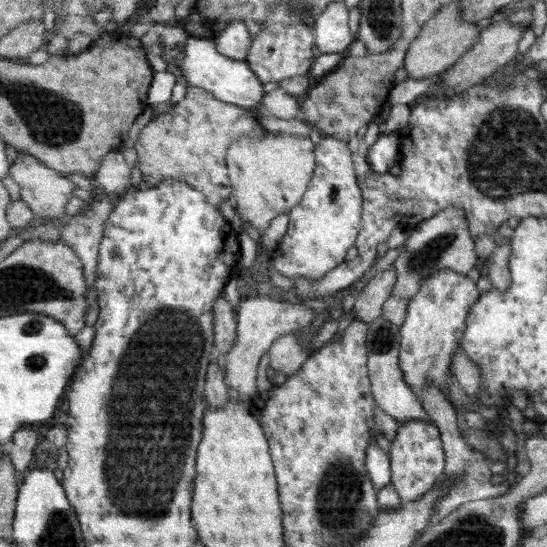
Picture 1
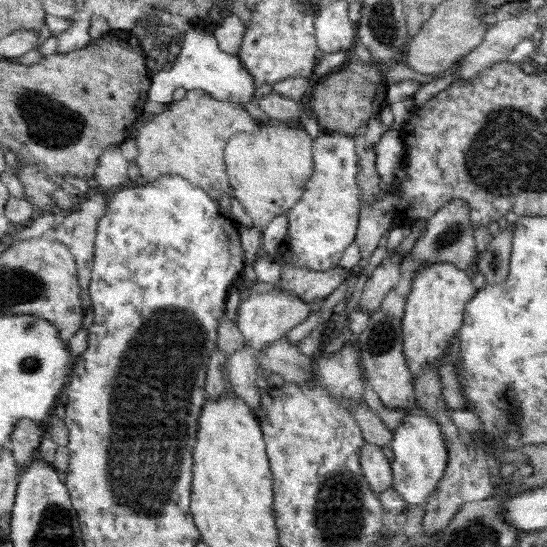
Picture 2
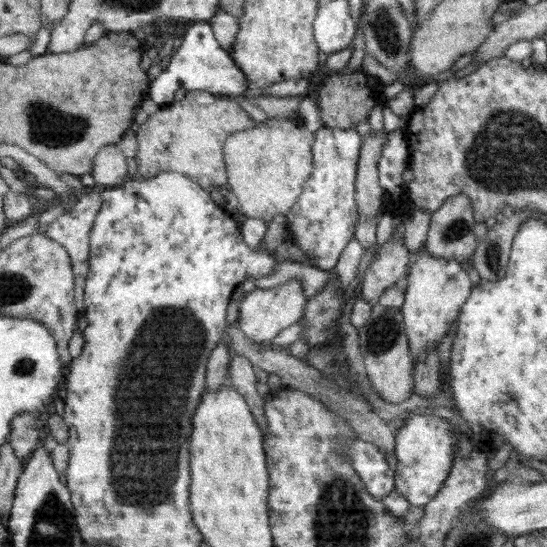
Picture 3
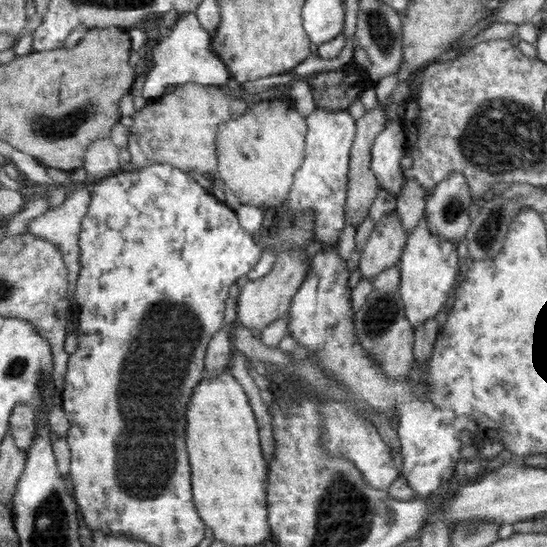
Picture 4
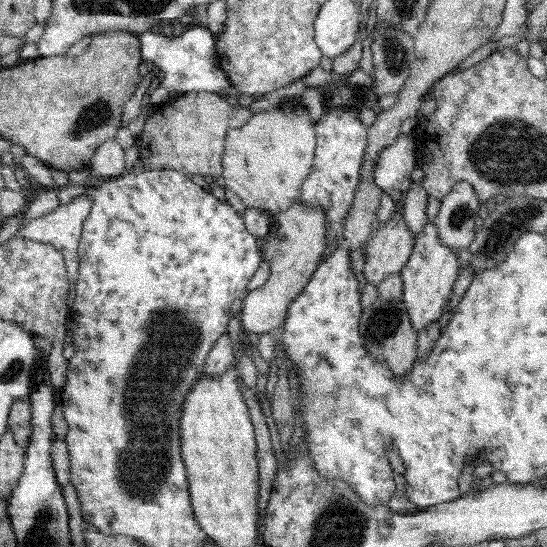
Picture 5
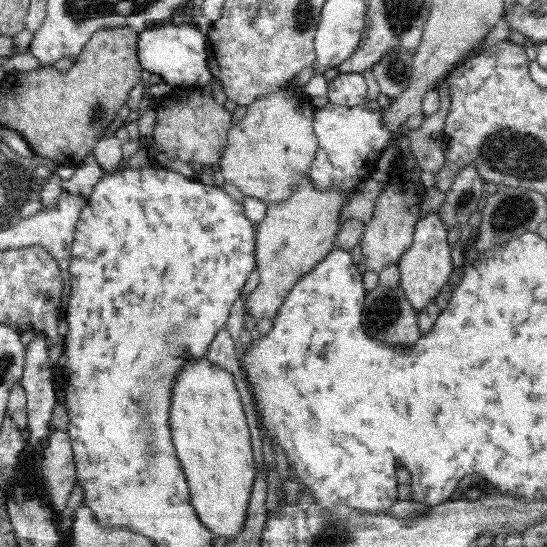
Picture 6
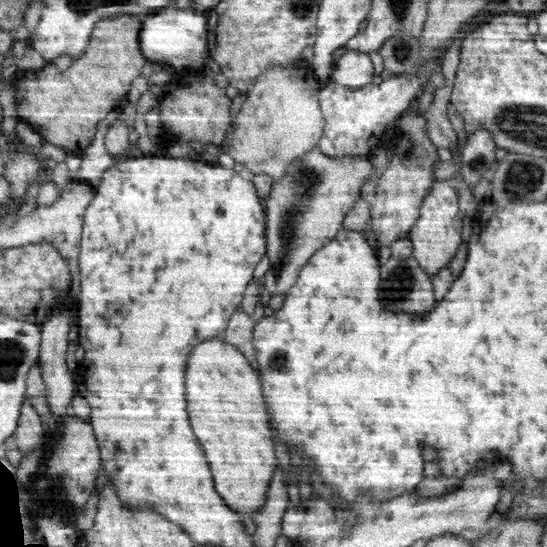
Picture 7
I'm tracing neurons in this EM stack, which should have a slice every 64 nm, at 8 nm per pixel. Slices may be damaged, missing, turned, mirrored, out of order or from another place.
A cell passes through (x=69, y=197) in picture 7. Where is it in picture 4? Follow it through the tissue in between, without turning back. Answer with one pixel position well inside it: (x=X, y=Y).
(x=64, y=224)

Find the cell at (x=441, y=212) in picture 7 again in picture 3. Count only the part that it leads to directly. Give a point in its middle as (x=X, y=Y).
(x=436, y=288)

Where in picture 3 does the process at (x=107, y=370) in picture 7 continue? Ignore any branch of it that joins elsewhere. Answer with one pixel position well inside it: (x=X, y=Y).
(x=165, y=261)

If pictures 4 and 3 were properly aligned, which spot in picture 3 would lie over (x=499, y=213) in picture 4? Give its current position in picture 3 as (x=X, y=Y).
(x=505, y=229)

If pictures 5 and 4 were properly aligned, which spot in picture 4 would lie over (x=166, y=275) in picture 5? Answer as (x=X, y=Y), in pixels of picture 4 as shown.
(x=162, y=269)

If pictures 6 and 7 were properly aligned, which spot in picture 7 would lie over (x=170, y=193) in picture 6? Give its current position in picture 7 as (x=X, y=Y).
(x=180, y=180)

